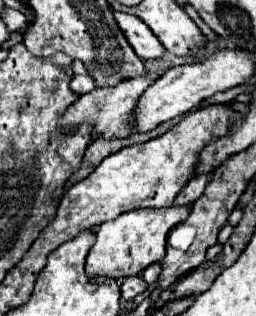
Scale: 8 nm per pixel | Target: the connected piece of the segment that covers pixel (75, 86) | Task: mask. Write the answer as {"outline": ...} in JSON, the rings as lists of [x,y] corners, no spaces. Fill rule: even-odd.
{"outline":[[[86,73],[86,75],[74,75],[72,81],[70,81],[70,89],[72,89],[74,93],[78,93],[78,95],[88,93],[88,91],[92,91],[94,87],[96,87],[96,83],[94,83],[94,79],[90,79],[88,73]]]}

